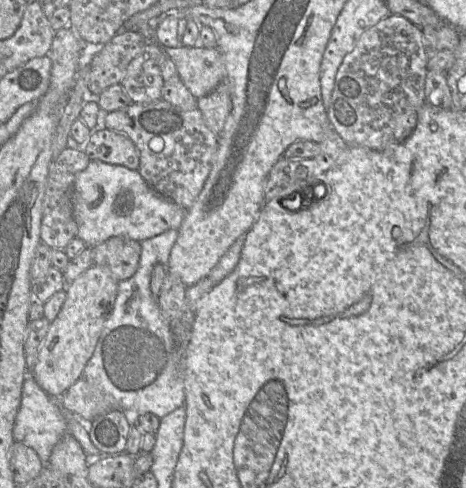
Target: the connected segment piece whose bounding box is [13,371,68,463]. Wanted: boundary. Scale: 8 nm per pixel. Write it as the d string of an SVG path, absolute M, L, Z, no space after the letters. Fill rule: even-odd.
M27 371L22 387L21 404L13 428L15 441L31 447L44 463L48 463L54 446L66 433L68 426L59 405L39 387L32 372Z

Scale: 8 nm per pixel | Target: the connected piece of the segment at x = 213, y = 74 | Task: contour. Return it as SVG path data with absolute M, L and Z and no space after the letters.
M202 46L165 48L174 62L178 76L190 93L199 99L226 80L223 57L218 48Z

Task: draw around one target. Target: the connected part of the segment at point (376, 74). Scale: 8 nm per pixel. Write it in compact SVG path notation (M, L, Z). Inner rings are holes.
M389 14L360 37L337 71L327 107L333 129L348 146L384 150L404 141L416 127L424 103L426 74L421 28L403 16Z

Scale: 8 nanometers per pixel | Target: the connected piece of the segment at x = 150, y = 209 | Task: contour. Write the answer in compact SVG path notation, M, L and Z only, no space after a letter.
M90 160L86 169L77 173L72 187L72 208L78 228L76 237L90 248L115 236L142 242L169 229L178 230L187 211L158 194L138 170L99 160Z

